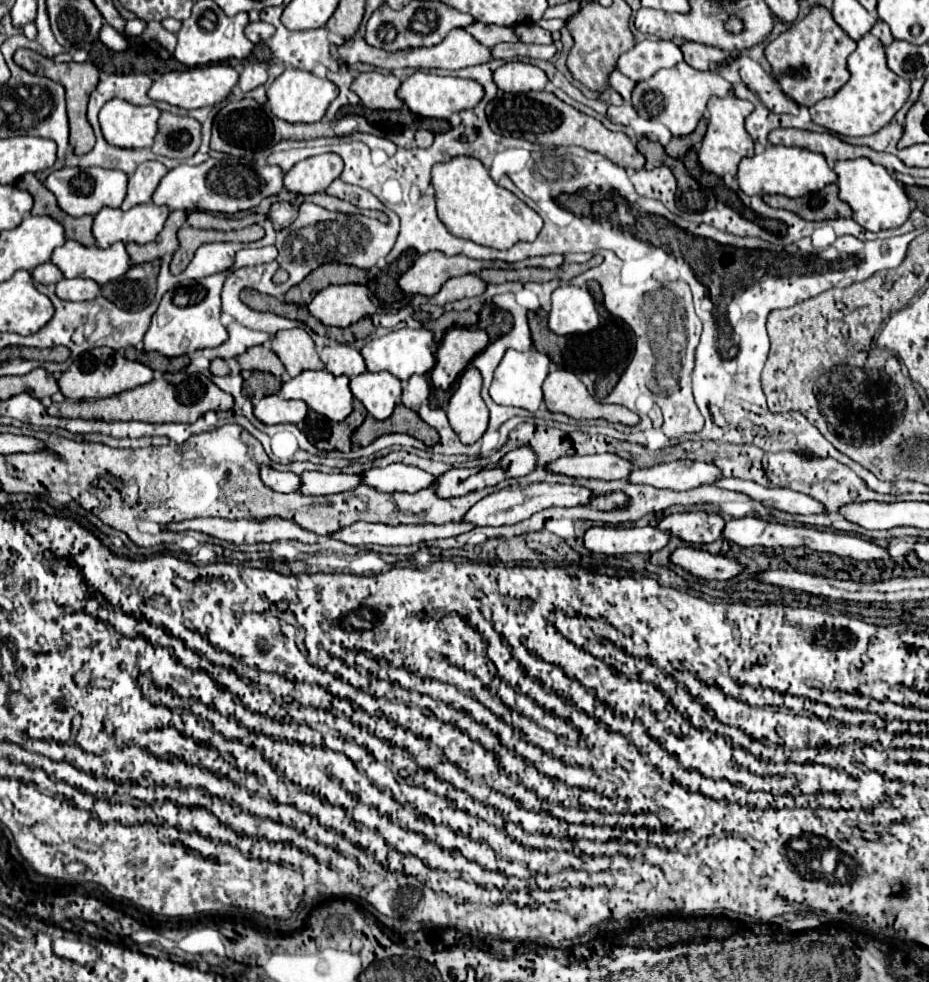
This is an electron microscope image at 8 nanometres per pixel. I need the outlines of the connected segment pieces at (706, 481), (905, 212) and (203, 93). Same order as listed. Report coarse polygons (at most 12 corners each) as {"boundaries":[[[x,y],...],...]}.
{"boundaries":[[[690,461],[636,469],[632,483],[686,491],[722,479],[714,465]],[[870,159],[836,161],[840,199],[868,231],[906,223],[904,187]],[[226,63],[160,75],[148,95],[184,109],[224,101],[238,71]]]}

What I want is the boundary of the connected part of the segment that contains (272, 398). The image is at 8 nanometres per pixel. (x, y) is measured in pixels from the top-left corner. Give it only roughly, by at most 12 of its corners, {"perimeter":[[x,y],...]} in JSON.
{"perimeter":[[266,395],[254,415],[266,425],[300,423],[304,401]]}

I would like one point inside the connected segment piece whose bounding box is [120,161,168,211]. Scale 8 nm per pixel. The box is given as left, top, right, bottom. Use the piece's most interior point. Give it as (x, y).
(143, 183)

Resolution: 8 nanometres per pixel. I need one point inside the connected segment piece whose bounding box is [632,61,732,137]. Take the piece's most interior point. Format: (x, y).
(677, 97)

